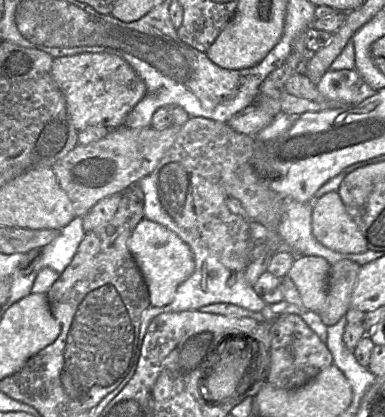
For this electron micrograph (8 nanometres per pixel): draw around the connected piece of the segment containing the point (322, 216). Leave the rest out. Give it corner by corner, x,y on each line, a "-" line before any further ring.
338,191
328,192
313,203
312,234
323,246
360,254
368,250
358,226
348,215

